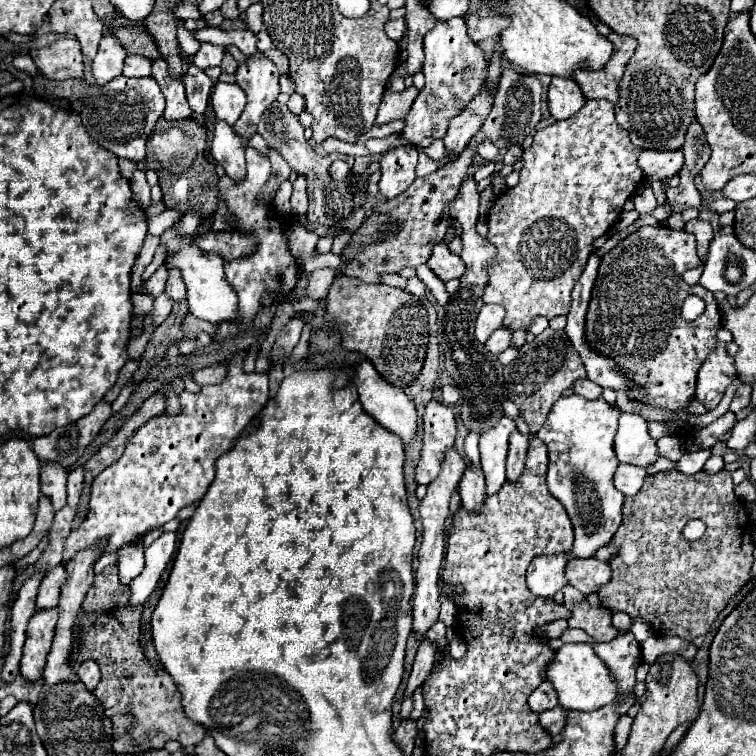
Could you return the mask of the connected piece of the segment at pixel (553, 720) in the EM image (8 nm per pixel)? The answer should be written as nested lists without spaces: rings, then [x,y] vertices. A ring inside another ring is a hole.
[[[552,708],[552,710],[548,710],[548,712],[540,712],[540,714],[538,714],[540,726],[542,726],[548,734],[552,734],[552,736],[558,736],[558,734],[562,732],[564,720],[566,720],[564,716],[566,716],[566,710],[564,710],[564,708]]]

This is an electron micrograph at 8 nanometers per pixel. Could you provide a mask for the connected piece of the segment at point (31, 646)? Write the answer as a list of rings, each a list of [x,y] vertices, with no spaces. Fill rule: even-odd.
[[[36,610],[32,620],[28,622],[26,630],[26,642],[22,648],[22,660],[20,660],[20,674],[26,680],[40,680],[46,664],[46,656],[52,646],[54,628],[56,628],[58,610]]]

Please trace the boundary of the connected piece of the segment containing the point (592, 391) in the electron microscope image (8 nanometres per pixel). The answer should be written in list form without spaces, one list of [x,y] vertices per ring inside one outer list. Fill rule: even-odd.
[[[588,378],[576,380],[576,384],[572,388],[574,388],[574,394],[580,394],[580,396],[584,396],[588,400],[596,400],[602,394],[602,388],[598,384],[592,384],[592,380],[588,380]]]

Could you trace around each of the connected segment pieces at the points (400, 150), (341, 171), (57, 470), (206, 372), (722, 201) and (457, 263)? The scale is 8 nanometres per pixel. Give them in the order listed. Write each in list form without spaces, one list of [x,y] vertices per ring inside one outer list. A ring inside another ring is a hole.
[[[410,144],[398,146],[388,154],[382,154],[380,160],[380,194],[386,200],[396,198],[400,192],[404,192],[414,182],[414,168],[418,160],[418,150]]]
[[[342,160],[332,162],[332,166],[330,166],[330,176],[332,176],[334,180],[344,180],[348,174],[350,174],[350,166],[348,166],[346,162],[342,162]]]
[[[42,462],[42,494],[52,498],[54,510],[60,510],[66,506],[68,494],[66,494],[66,478],[68,472],[64,472],[64,468],[60,468],[60,464],[48,464]]]
[[[214,364],[214,366],[206,366],[202,370],[194,372],[194,380],[198,384],[218,384],[226,374],[224,364]]]
[[[716,198],[716,200],[712,200],[714,204],[710,204],[710,208],[714,210],[714,212],[718,212],[718,214],[724,214],[724,212],[730,212],[730,210],[734,210],[734,206],[736,206],[736,202],[734,200],[728,200],[728,198]]]
[[[440,242],[432,248],[432,256],[426,264],[432,268],[432,272],[442,282],[448,282],[452,278],[460,278],[464,274],[464,262],[460,260],[460,256],[452,254],[444,242]]]

